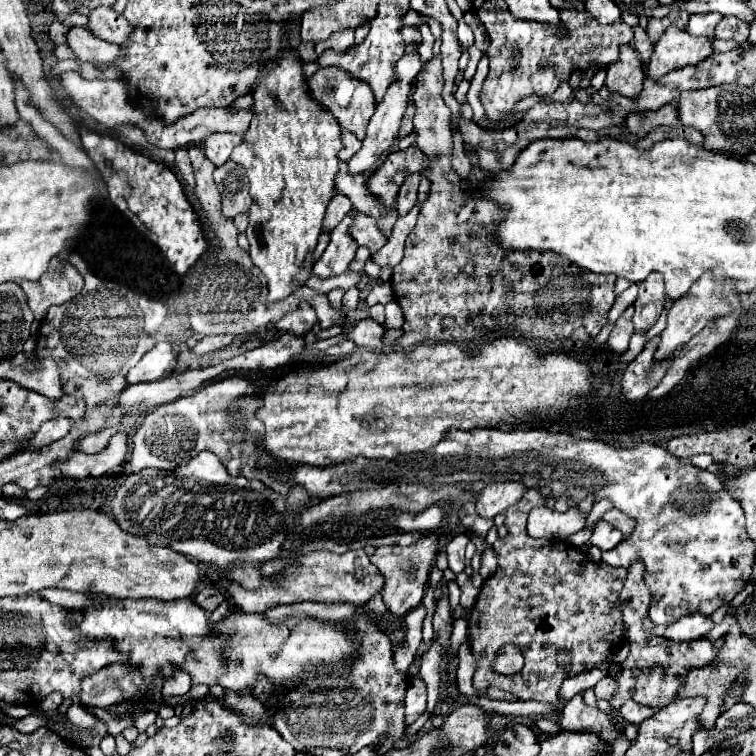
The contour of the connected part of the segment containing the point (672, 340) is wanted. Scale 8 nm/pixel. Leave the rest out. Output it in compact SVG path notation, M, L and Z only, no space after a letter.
M705 273L689 291L687 297L679 299L667 313L667 327L661 333L661 343L655 351L655 361L665 361L673 357L681 347L685 347L693 335L697 335L713 317L723 317L733 311L741 311L741 301L739 297L731 291L731 283L725 281L723 285L717 285L711 273Z

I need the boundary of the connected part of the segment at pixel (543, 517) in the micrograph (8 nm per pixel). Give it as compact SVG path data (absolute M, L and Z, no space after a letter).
M575 505L567 513L557 513L547 507L535 507L529 513L527 531L531 537L567 539L569 535L585 529L587 515Z

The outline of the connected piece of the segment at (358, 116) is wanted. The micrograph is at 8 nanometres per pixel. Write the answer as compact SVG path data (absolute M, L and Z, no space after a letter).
M325 67L319 69L311 79L309 79L309 89L313 93L313 97L327 109L333 113L333 117L339 121L339 125L353 133L359 141L365 139L365 131L367 131L367 123L375 111L375 97L373 91L367 83L359 83L357 79L353 79L351 75L347 75L345 71L337 69L337 67Z

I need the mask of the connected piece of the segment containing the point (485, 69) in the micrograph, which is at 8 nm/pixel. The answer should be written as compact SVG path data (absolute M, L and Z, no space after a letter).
M484 55L478 63L477 71L471 81L469 91L467 92L467 101L473 110L472 120L475 123L477 123L485 115L484 107L479 99L479 93L481 92L483 83L489 74L489 69L488 57Z

